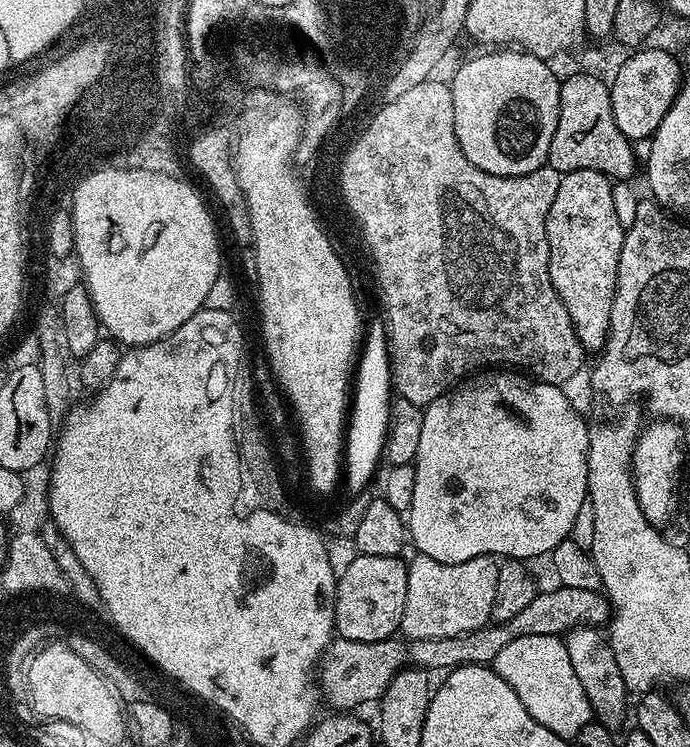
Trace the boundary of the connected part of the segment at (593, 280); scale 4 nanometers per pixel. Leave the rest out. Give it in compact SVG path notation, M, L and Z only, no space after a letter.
M574 170L560 177L558 194L546 218L550 282L566 306L585 353L596 354L608 341L616 297L618 258L625 228L614 214L613 181L598 170Z

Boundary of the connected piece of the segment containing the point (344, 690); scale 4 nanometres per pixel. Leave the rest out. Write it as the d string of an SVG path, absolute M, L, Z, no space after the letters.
M556 586L553 592L537 591L536 597L523 607L514 618L501 624L491 622L478 630L458 634L454 638L426 638L409 640L393 638L382 642L354 642L353 640L333 639L318 661L318 692L332 710L356 710L359 704L379 701L380 695L390 686L394 674L409 666L422 668L435 674L439 668L451 670L462 664L482 664L491 666L498 650L514 638L530 634L563 637L572 628L604 626L614 615L613 605L603 591L570 589Z

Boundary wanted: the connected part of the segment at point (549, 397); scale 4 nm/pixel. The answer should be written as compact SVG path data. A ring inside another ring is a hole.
M484 370L479 374L473 375L471 378L465 379L463 382L455 385L447 394L439 396L434 403L424 408L424 421L422 422L422 439L418 441L418 454L414 461L416 477L414 478L414 502L410 502L406 513L406 523L408 525L408 534L411 543L416 543L415 551L422 555L428 555L434 558L434 562L446 562L453 564L454 562L470 562L470 558L478 558L479 556L494 556L497 558L507 558L509 560L518 560L523 562L530 561L531 556L547 557L553 552L556 546L562 541L569 539L573 535L572 527L576 524L576 519L580 516L580 511L585 511L586 501L588 499L588 430L589 421L584 421L580 417L580 412L574 405L568 401L568 396L564 393L563 387L555 384L546 384L542 380L529 378L527 375L521 374L516 370Z

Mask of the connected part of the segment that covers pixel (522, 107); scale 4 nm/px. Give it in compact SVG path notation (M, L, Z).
M488 50L485 56L468 60L450 80L454 98L454 130L462 146L462 154L486 170L486 174L499 176L528 176L548 162L550 142L558 126L560 113L561 81L551 72L549 61L539 60L531 52L523 50Z

